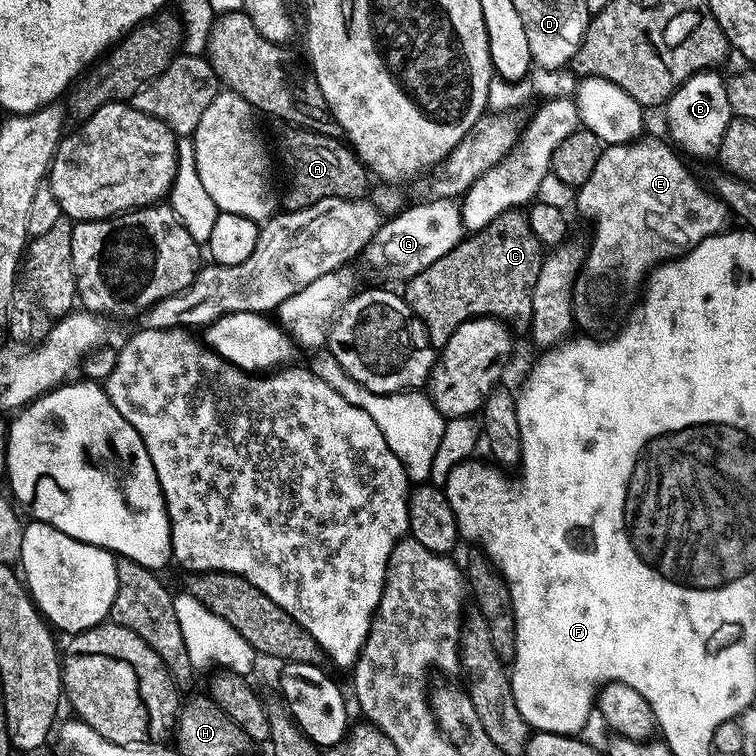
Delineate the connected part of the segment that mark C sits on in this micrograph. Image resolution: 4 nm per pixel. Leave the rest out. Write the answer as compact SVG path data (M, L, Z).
M511 210L494 218L487 228L465 235L444 257L408 280L408 289L403 289L402 295L426 326L437 350L467 320L491 318L507 322L513 329L527 329L532 322L532 291L536 289L544 258L527 215Z

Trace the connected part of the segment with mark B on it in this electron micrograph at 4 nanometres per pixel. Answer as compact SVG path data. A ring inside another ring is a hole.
M709 70L699 72L697 76L691 76L666 102L666 109L668 108L668 132L673 136L671 139L675 141L677 145L680 143L692 156L715 157L722 146L722 138L726 134L726 126L734 118L732 107L726 98L725 77L723 75L720 77L718 73L719 71Z

